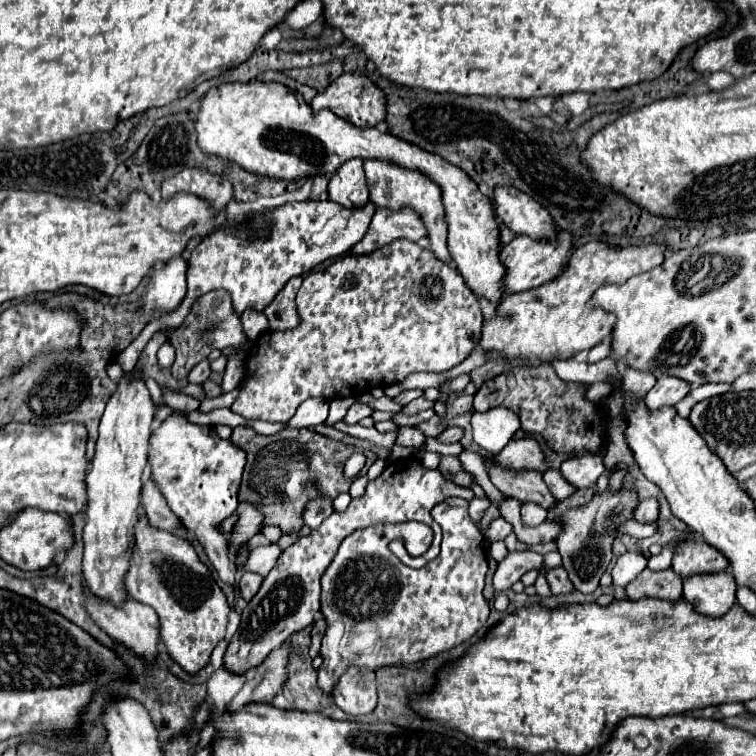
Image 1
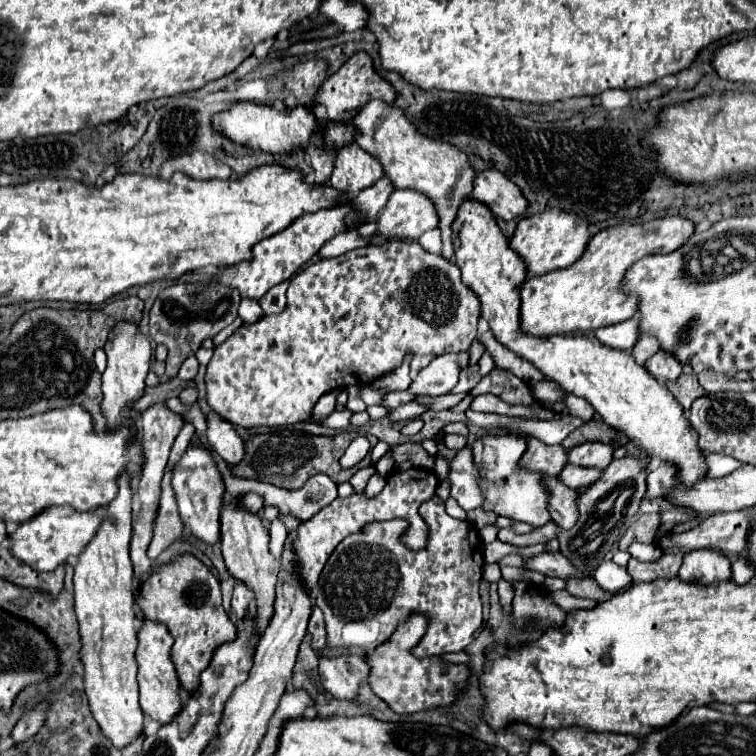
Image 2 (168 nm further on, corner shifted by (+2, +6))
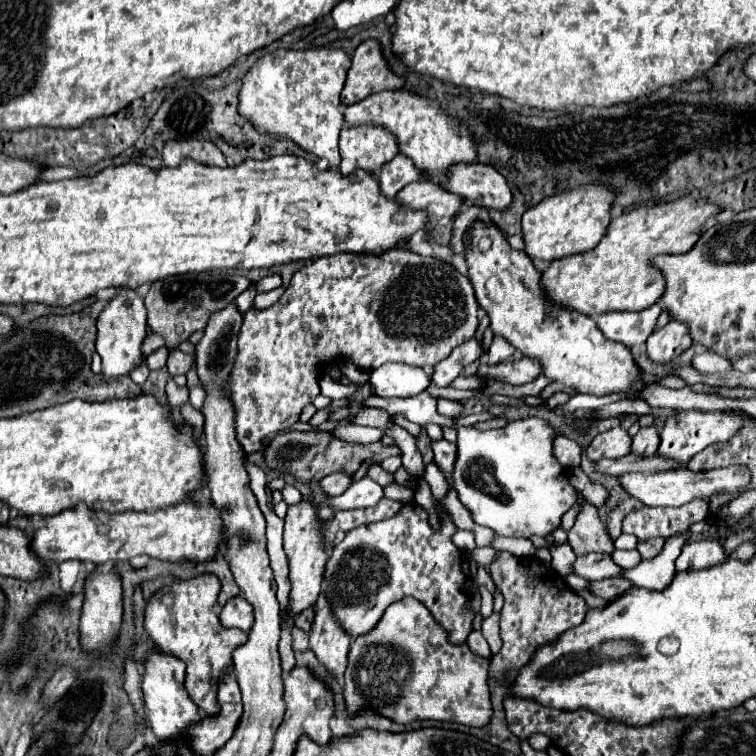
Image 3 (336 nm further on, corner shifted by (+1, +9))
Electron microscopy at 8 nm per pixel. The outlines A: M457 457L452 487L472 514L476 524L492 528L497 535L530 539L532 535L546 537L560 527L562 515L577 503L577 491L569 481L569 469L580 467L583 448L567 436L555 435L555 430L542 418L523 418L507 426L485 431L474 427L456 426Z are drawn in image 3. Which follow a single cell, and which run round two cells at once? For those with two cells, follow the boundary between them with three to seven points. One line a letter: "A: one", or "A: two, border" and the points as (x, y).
A: two, border (555, 435), (552, 441), (552, 454), (564, 468), (568, 469)

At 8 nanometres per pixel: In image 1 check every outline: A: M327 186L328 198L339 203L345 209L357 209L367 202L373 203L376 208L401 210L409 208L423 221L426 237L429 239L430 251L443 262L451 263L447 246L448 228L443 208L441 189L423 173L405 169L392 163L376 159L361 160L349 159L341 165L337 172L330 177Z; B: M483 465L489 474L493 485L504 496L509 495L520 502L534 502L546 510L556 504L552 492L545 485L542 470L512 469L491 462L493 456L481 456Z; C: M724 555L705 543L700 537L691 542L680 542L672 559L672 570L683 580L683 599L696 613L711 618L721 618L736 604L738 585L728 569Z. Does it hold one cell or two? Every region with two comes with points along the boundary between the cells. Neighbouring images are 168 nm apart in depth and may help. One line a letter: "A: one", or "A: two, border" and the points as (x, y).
A: two, border (364, 160), (363, 172), (369, 201)
B: one
C: two, border (727, 569), (709, 574), (695, 574), (683, 580)

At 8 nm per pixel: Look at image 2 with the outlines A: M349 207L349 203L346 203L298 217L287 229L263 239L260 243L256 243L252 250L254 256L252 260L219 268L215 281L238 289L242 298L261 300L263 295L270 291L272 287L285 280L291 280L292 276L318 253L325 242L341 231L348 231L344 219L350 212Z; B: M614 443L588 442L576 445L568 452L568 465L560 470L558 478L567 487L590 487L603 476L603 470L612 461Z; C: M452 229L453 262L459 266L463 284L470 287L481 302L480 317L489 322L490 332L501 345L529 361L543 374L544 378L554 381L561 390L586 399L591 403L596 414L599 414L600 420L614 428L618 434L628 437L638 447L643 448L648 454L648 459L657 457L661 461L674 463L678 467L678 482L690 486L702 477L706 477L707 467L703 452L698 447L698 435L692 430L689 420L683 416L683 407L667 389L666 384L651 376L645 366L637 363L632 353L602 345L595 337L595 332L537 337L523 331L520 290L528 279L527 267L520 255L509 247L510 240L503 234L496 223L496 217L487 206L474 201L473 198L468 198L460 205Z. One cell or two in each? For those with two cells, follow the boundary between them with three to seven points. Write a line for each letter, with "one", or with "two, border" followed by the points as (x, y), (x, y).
A: one
B: two, border (568, 464), (574, 463), (602, 470)
C: one

